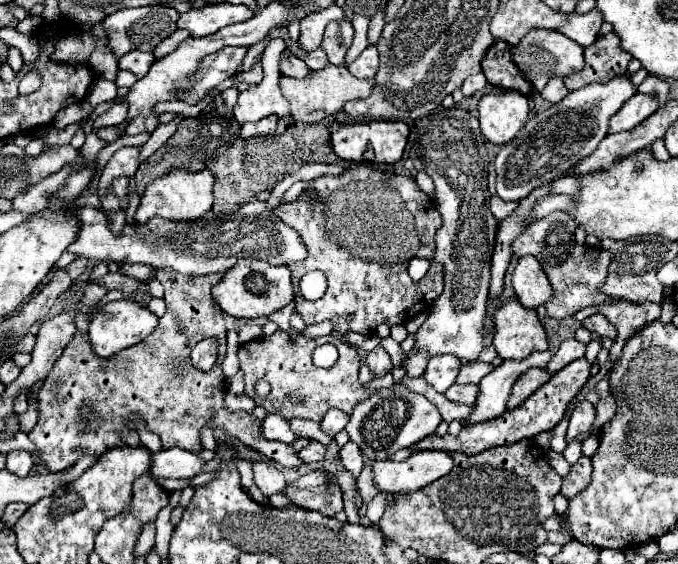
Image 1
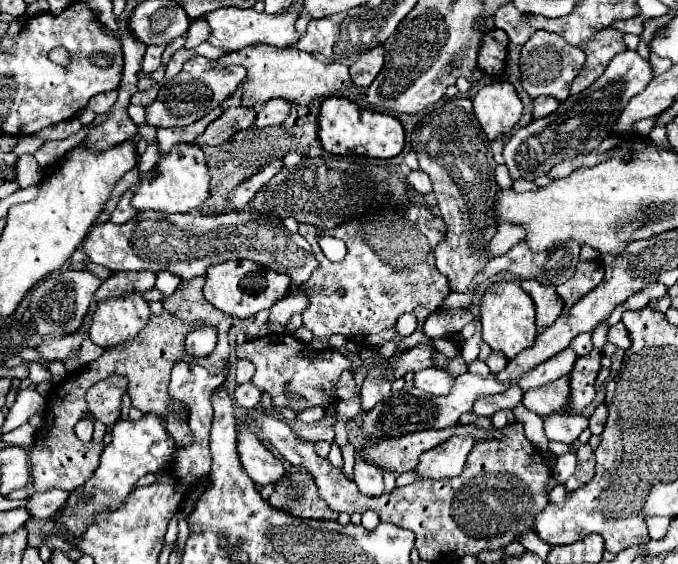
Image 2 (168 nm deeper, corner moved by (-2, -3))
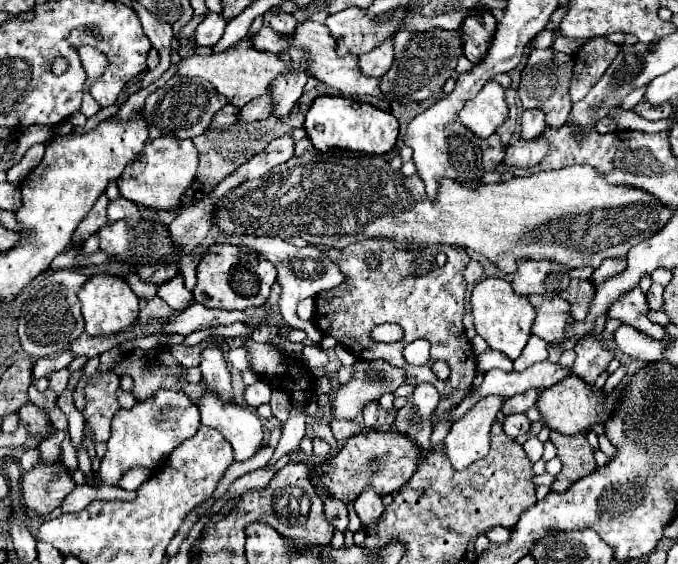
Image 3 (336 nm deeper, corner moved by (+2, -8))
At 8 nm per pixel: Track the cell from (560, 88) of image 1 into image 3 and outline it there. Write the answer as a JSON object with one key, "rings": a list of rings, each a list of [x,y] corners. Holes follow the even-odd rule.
{"rings":[[[532,108],[532,110],[524,110],[522,114],[522,138],[528,140],[532,136],[538,136],[546,130],[546,118],[544,112],[540,108]]]}

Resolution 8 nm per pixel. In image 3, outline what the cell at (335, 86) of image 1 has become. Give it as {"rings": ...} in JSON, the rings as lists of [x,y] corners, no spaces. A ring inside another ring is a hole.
{"rings":[[[244,40],[236,42],[234,46],[230,46],[222,54],[190,56],[190,58],[182,58],[178,62],[178,74],[180,76],[208,80],[236,108],[242,108],[246,102],[266,94],[270,84],[286,72],[290,72],[288,62],[284,62],[280,56],[268,56],[268,52],[256,52],[254,48],[248,48],[248,44],[244,44]]]}

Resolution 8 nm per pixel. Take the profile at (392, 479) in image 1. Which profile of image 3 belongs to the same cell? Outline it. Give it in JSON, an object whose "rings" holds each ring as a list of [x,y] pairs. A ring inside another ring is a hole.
{"rings":[[[486,396],[452,424],[442,450],[452,468],[462,470],[488,454],[490,426],[496,420],[502,402],[500,396]]]}

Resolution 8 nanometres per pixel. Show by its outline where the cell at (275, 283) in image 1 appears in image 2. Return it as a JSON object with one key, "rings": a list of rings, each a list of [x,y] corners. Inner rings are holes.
{"rings":[[[240,259],[240,261],[228,261],[208,267],[206,271],[206,285],[204,285],[204,299],[212,303],[216,309],[238,317],[248,319],[256,315],[262,309],[270,309],[286,291],[290,285],[290,277],[276,273],[268,267],[260,267],[254,261]]]}

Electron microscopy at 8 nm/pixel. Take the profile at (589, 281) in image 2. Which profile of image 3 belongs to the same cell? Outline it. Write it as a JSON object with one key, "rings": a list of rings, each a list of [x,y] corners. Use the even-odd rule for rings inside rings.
{"rings":[[[570,280],[568,288],[560,294],[572,306],[572,318],[584,320],[588,310],[588,300],[594,296],[594,284],[590,280]]]}

